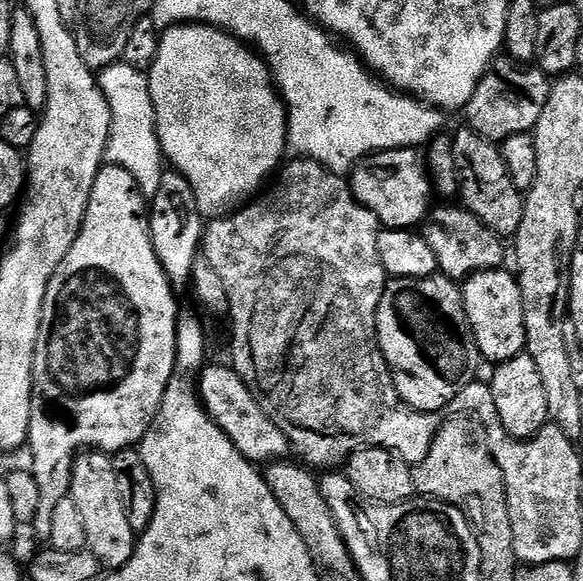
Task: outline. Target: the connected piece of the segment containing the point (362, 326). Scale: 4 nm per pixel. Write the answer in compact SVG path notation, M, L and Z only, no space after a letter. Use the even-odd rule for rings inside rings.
M293 159L293 162L289 166L286 164L285 169L285 182L274 191L270 197L265 197L262 201L254 200L252 203L246 204L244 207L232 212L228 217L218 217L216 219L210 220L208 222L207 228L203 233L203 257L204 260L209 262L209 266L215 271L215 275L219 275L219 279L223 279L223 287L227 287L227 299L229 300L229 311L227 314L228 320L233 320L233 361L231 360L231 368L236 371L236 373L241 376L243 383L249 388L249 390L255 395L255 399L259 403L259 407L264 413L270 417L271 420L283 432L286 437L289 438L289 443L294 454L298 453L302 457L300 460L304 462L306 466L312 467L314 470L321 469L320 471L329 471L340 463L348 462L349 456L355 450L362 447L376 447L379 449L386 449L391 451L395 456L401 457L410 465L418 465L423 463L423 459L427 459L427 451L431 447L433 442L433 437L437 434L438 429L441 427L443 420L441 413L418 413L417 410L412 409L408 403L401 400L399 391L395 387L393 382L393 376L389 370L389 364L385 362L385 357L381 353L381 348L377 342L377 308L381 302L381 296L385 290L387 284L387 274L385 268L379 263L379 247L377 246L377 235L379 232L379 222L370 209L363 207L358 201L353 198L353 190L351 188L350 182L346 180L344 176L340 173L331 173L325 166L320 165L318 161L310 161L308 159Z

